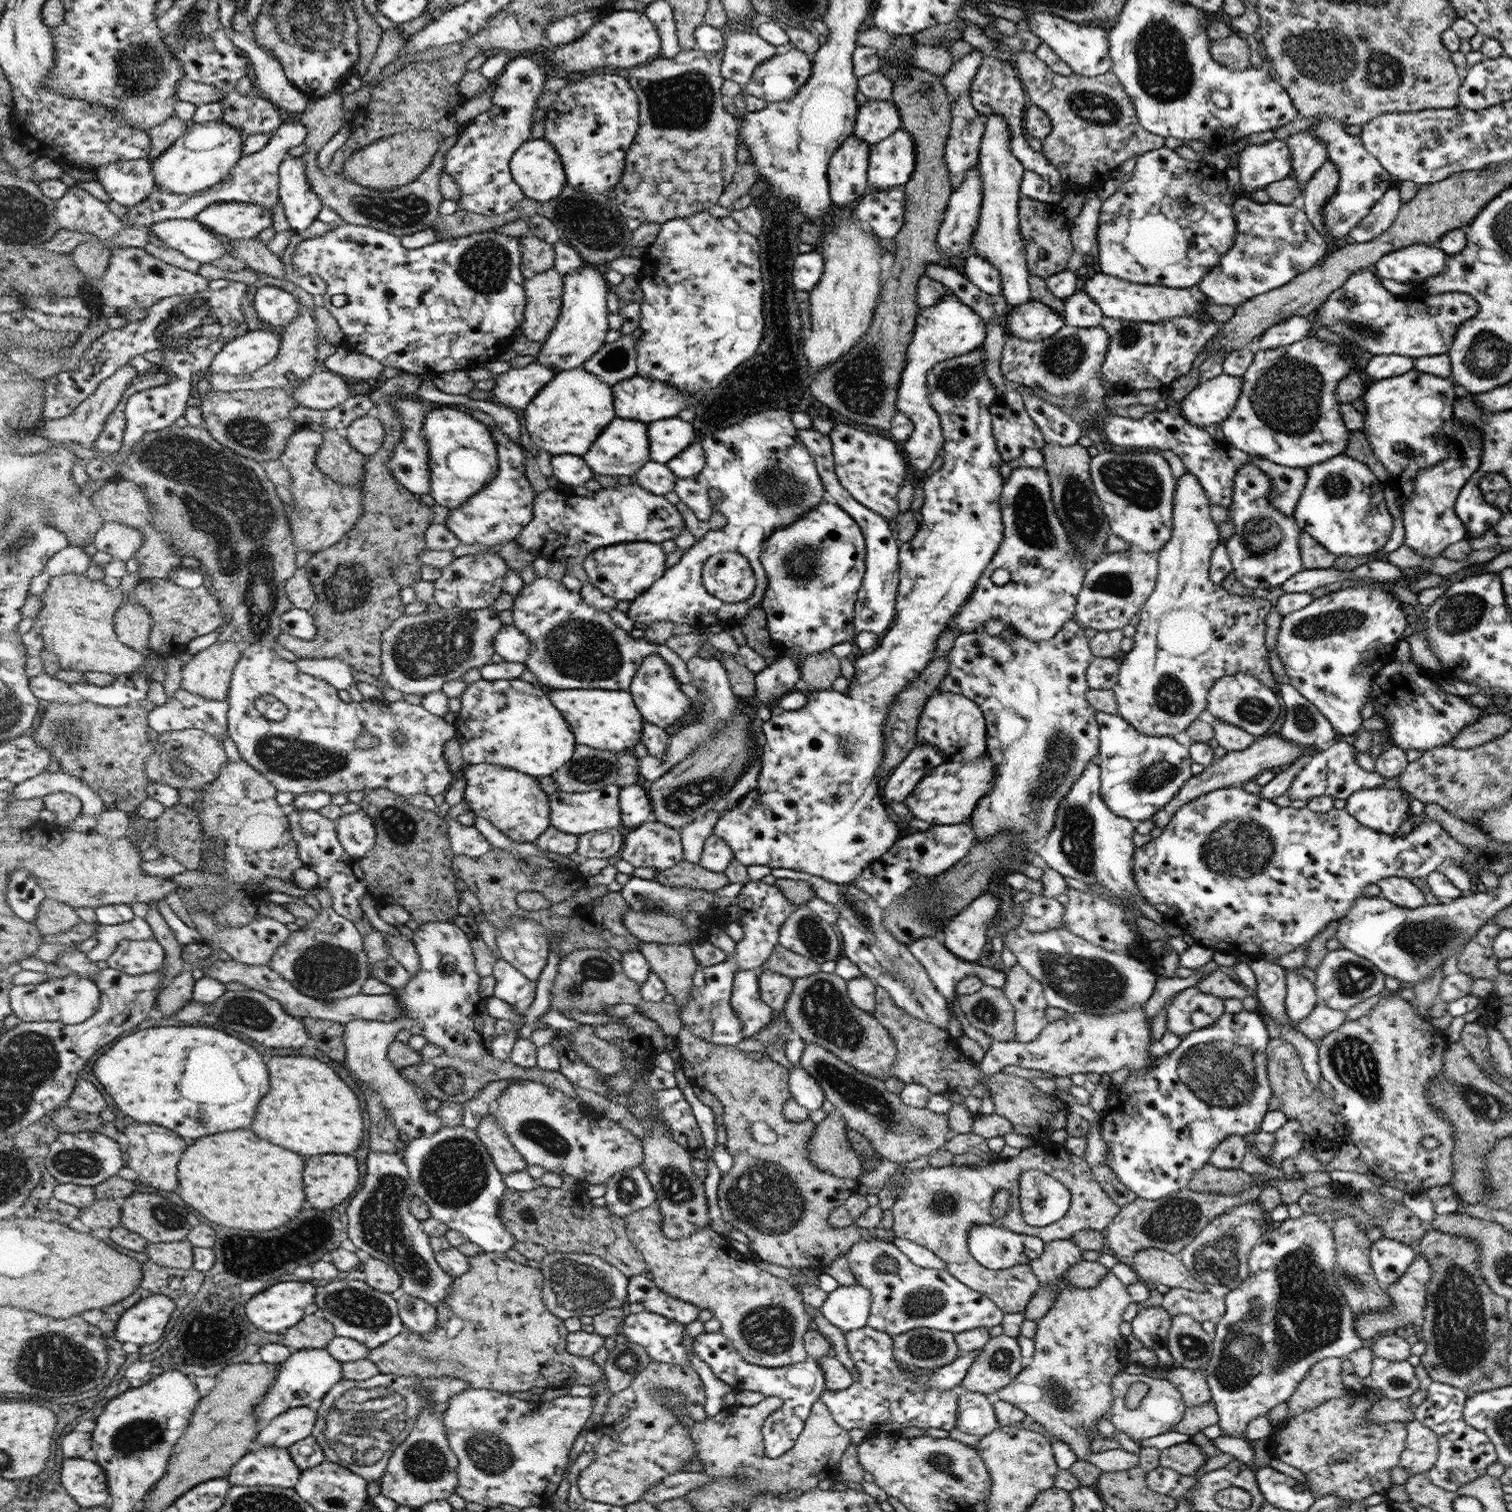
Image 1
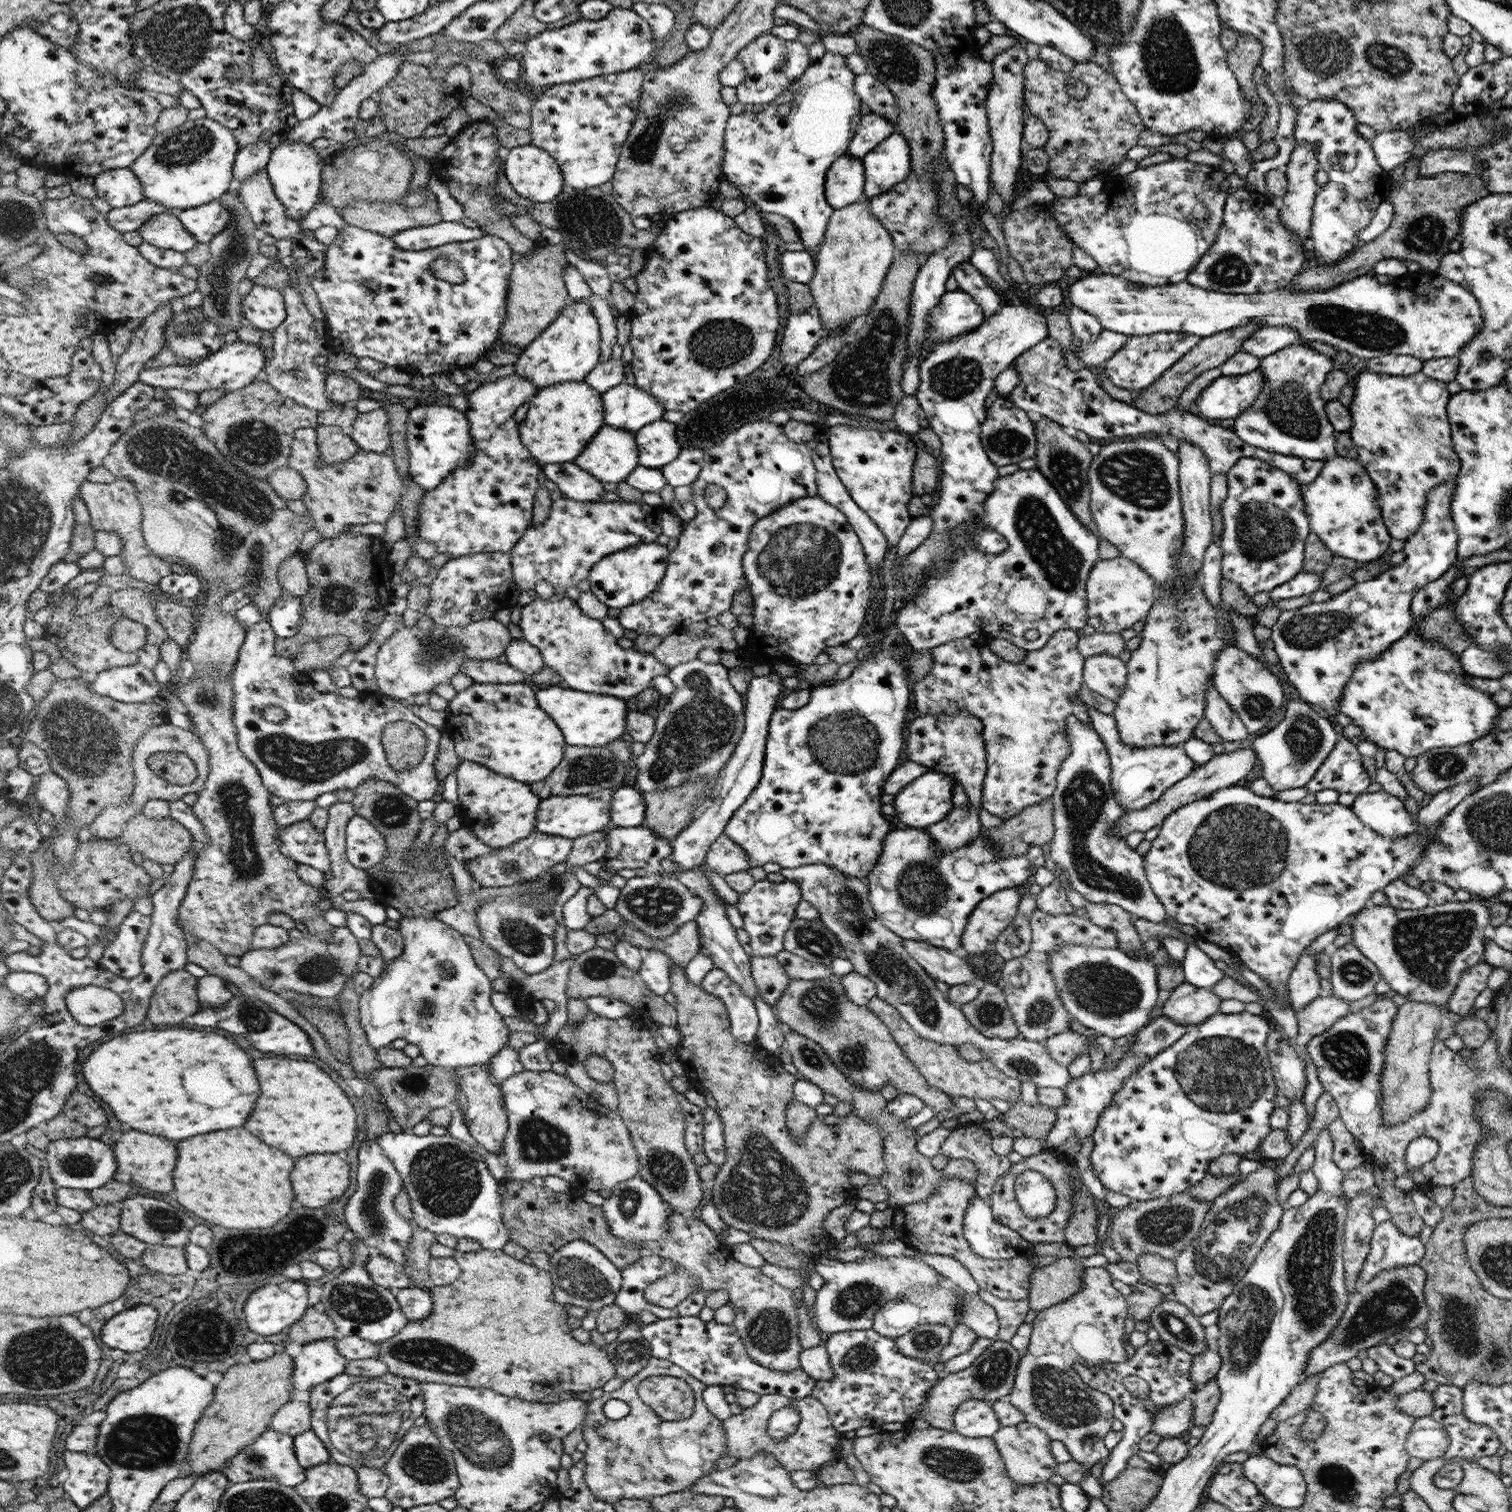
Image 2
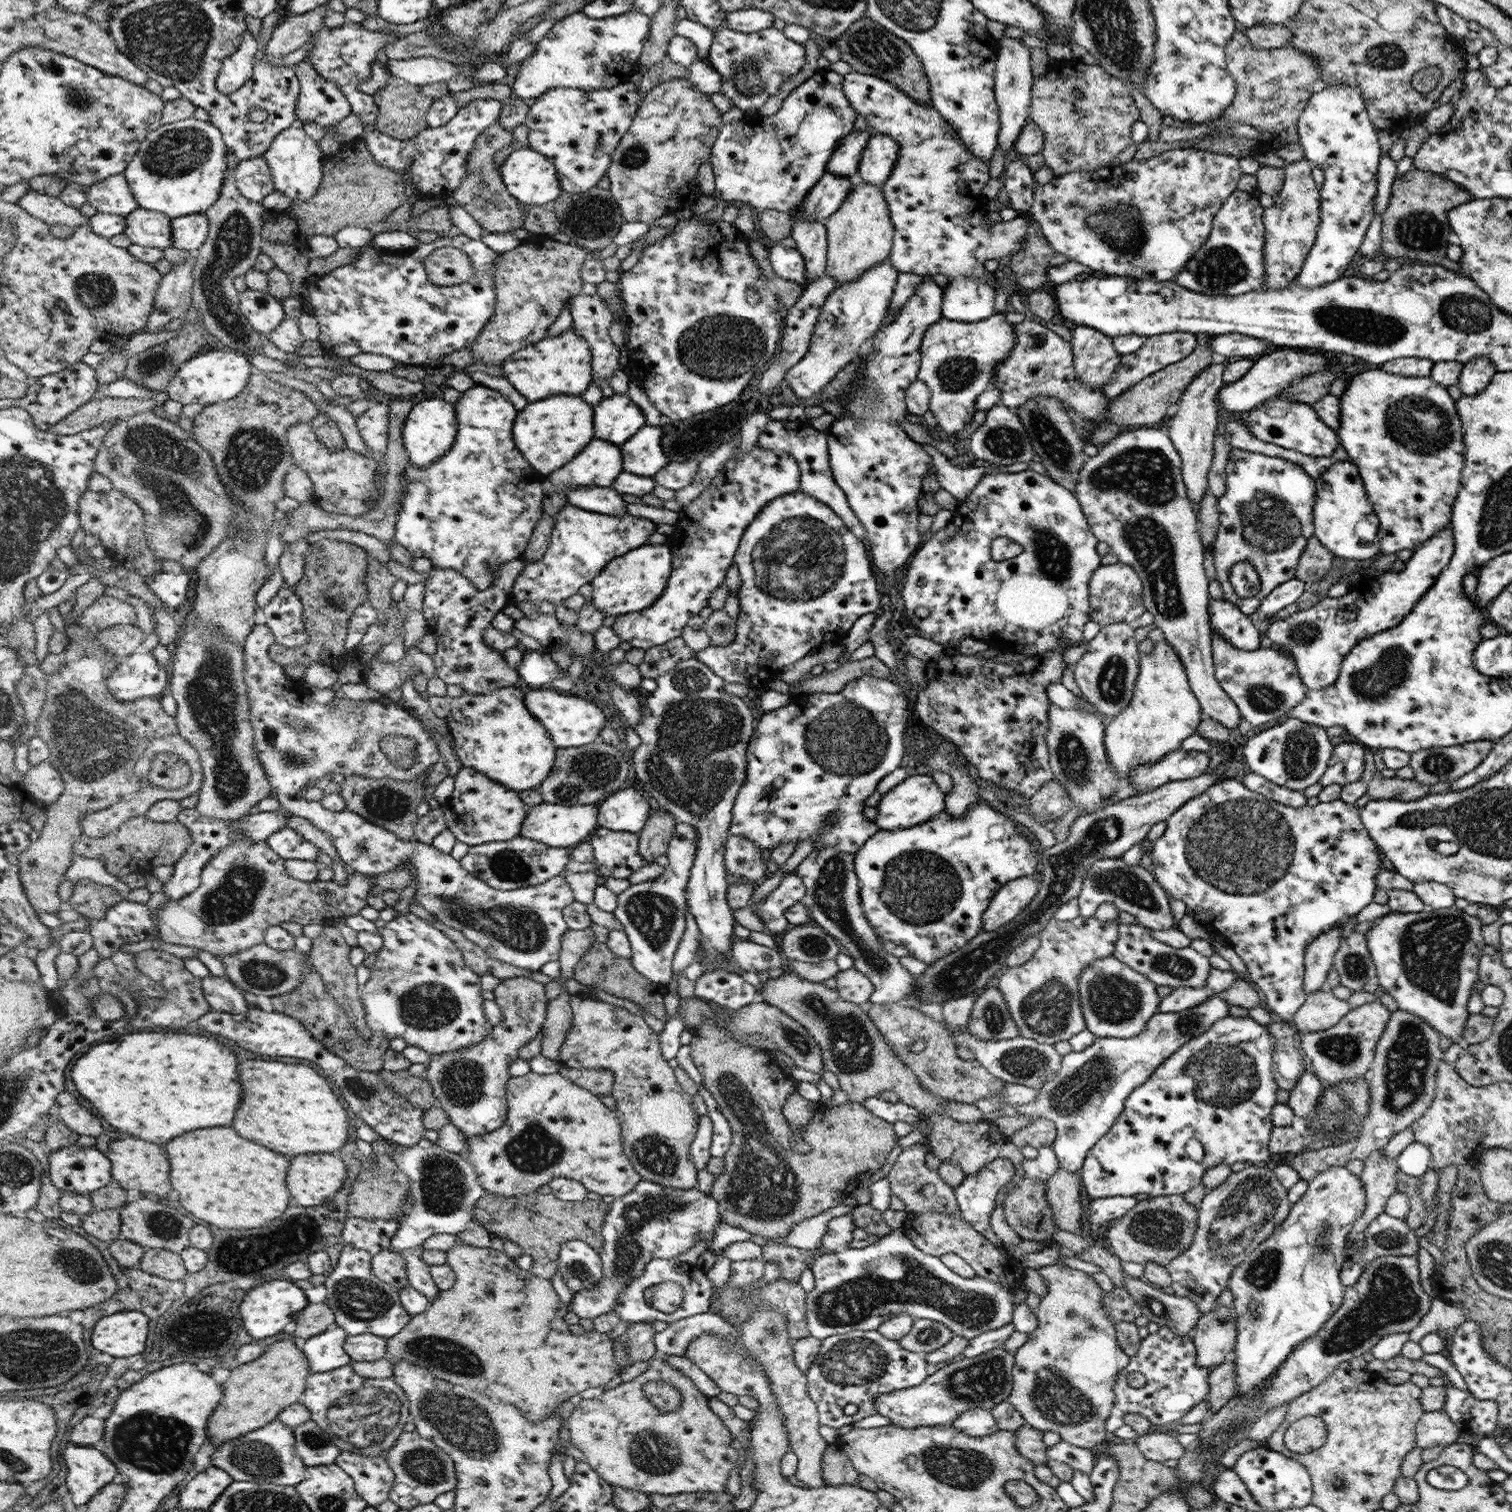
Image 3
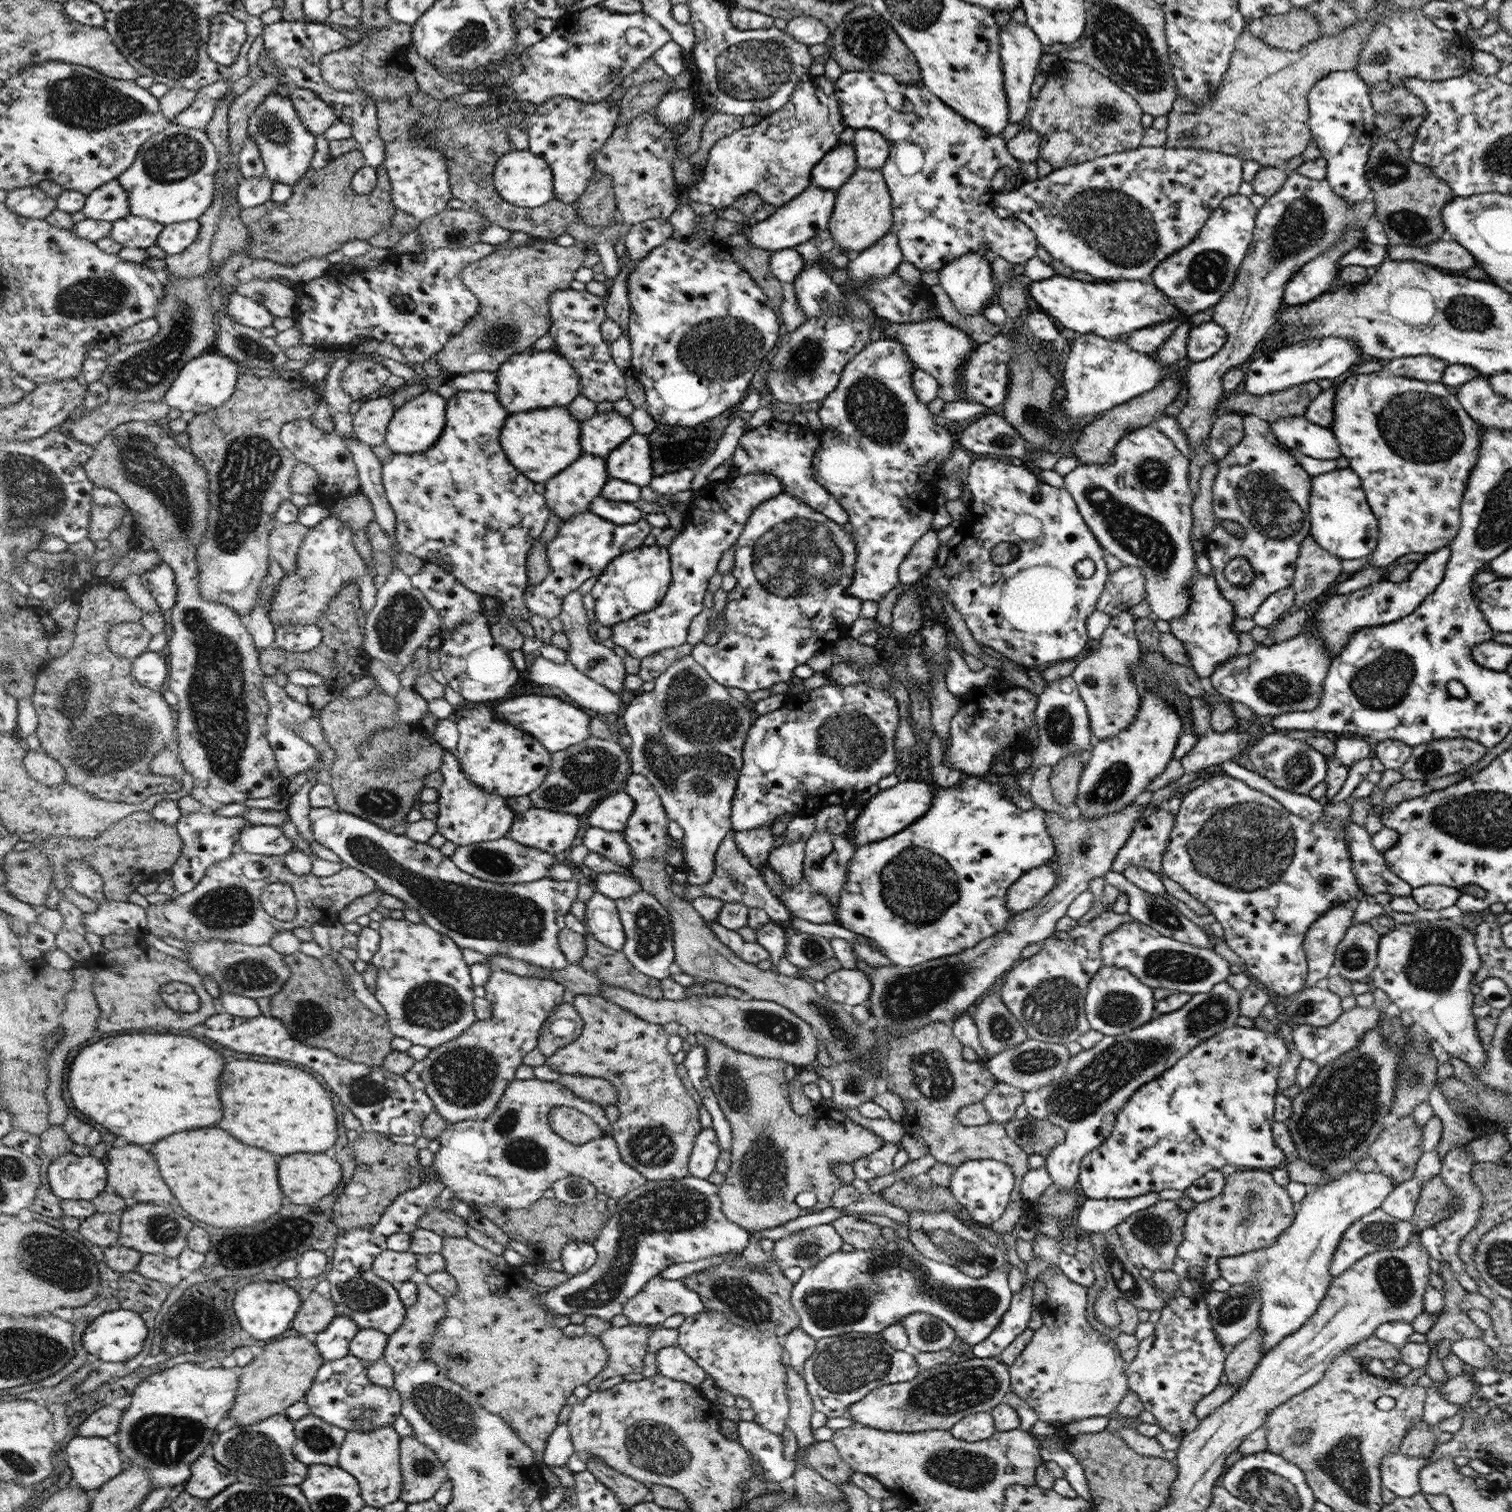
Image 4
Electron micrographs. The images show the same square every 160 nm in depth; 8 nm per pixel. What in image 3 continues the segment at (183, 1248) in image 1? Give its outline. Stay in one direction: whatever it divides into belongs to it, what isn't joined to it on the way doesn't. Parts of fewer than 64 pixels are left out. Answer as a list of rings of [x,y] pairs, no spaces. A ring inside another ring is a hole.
[[[166,1248],[148,1249],[140,1268],[150,1274],[177,1281],[185,1280],[189,1274],[183,1253]]]

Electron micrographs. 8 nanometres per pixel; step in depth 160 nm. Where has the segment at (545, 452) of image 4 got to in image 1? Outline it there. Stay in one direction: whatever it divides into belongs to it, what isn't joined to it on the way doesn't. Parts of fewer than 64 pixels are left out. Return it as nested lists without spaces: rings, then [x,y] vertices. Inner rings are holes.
[[[583,367],[556,373],[538,396],[524,409],[526,430],[532,444],[553,456],[575,454],[582,456],[596,442],[604,427],[615,420],[614,389],[599,375]]]

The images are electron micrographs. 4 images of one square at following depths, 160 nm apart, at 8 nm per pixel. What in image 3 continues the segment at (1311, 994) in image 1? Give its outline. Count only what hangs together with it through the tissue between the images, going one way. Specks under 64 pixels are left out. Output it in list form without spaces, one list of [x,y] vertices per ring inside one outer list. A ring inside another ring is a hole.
[[[1338,925],[1322,934],[1319,934],[1305,950],[1305,975],[1303,987],[1306,992],[1313,993],[1325,988],[1328,973],[1333,966],[1333,958],[1344,941],[1342,929]]]

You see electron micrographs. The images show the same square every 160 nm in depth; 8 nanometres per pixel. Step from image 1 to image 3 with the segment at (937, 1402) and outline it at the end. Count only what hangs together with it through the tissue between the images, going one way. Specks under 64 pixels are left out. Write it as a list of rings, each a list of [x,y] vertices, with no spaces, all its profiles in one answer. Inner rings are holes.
[[[852,1331],[851,1333],[834,1335],[822,1341],[822,1348],[814,1364],[807,1370],[807,1386],[812,1401],[819,1412],[819,1424],[839,1429],[847,1424],[853,1424],[866,1418],[879,1414],[877,1403],[880,1396],[894,1393],[902,1389],[911,1389],[918,1386],[928,1378],[928,1361],[924,1355],[916,1351],[909,1351],[899,1341],[893,1341],[876,1331]],[[854,1404],[858,1412],[850,1416],[844,1414],[844,1407]]]

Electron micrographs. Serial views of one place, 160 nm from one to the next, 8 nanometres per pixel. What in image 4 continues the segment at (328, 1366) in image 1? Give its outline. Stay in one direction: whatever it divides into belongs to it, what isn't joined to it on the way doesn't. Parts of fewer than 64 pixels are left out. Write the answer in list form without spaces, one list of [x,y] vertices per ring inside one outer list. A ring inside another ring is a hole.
[[[338,1314],[326,1329],[318,1332],[314,1343],[319,1347],[324,1362],[346,1357],[359,1329],[349,1316]]]

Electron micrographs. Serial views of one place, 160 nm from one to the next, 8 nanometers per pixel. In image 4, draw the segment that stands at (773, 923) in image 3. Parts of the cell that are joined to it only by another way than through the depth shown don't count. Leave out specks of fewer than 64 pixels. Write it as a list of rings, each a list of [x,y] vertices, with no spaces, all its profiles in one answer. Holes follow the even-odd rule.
[[[779,841],[770,852],[769,865],[784,879],[785,885],[795,885],[802,881],[803,862],[806,857],[804,841],[784,843]]]

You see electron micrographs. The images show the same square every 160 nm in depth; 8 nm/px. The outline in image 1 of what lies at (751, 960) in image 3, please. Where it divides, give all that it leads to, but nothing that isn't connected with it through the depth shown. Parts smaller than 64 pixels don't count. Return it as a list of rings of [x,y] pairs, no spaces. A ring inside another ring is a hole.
[[[764,969],[758,979],[763,1001],[776,1011],[782,1012],[793,989],[793,978]]]

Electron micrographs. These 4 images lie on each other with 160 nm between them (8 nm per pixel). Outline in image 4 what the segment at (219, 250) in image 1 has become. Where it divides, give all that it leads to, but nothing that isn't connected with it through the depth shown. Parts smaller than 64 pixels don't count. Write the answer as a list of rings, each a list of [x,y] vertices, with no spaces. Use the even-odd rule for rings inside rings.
[[[131,215],[116,222],[111,238],[130,249],[158,246],[167,226],[152,218]]]

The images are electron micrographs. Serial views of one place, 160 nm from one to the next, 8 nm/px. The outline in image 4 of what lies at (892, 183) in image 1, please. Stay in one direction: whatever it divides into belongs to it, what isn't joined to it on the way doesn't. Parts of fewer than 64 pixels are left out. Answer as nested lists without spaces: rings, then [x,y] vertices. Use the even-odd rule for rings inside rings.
[[[855,129],[851,144],[858,156],[858,168],[880,170],[890,158],[891,143],[874,129]]]

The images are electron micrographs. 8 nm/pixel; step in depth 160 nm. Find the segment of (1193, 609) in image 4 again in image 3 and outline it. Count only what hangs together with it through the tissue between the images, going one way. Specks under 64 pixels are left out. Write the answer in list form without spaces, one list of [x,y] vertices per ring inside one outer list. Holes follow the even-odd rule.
[[[1210,599],[1208,605],[1211,632],[1221,634],[1232,647],[1242,651],[1262,648],[1258,626],[1245,615],[1236,603],[1224,599]]]

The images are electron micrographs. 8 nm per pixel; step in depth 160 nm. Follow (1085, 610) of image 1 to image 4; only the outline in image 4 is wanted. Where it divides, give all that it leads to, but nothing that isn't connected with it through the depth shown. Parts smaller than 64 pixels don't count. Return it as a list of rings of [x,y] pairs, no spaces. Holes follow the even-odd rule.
[[[1124,565],[1112,572],[1110,580],[1099,598],[1098,608],[1110,618],[1129,612],[1145,598],[1146,577],[1141,568]]]

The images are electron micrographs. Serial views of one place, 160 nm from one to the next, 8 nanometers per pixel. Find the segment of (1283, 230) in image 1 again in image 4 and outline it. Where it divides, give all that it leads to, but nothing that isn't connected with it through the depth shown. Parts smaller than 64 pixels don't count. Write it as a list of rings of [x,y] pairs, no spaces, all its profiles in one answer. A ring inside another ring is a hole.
[[[1236,194],[1224,198],[1190,245],[1177,250],[1156,265],[1151,274],[1152,280],[1174,307],[1191,316],[1211,310],[1222,302],[1235,281],[1235,274],[1247,255],[1248,247],[1252,244],[1257,210],[1246,196]]]

